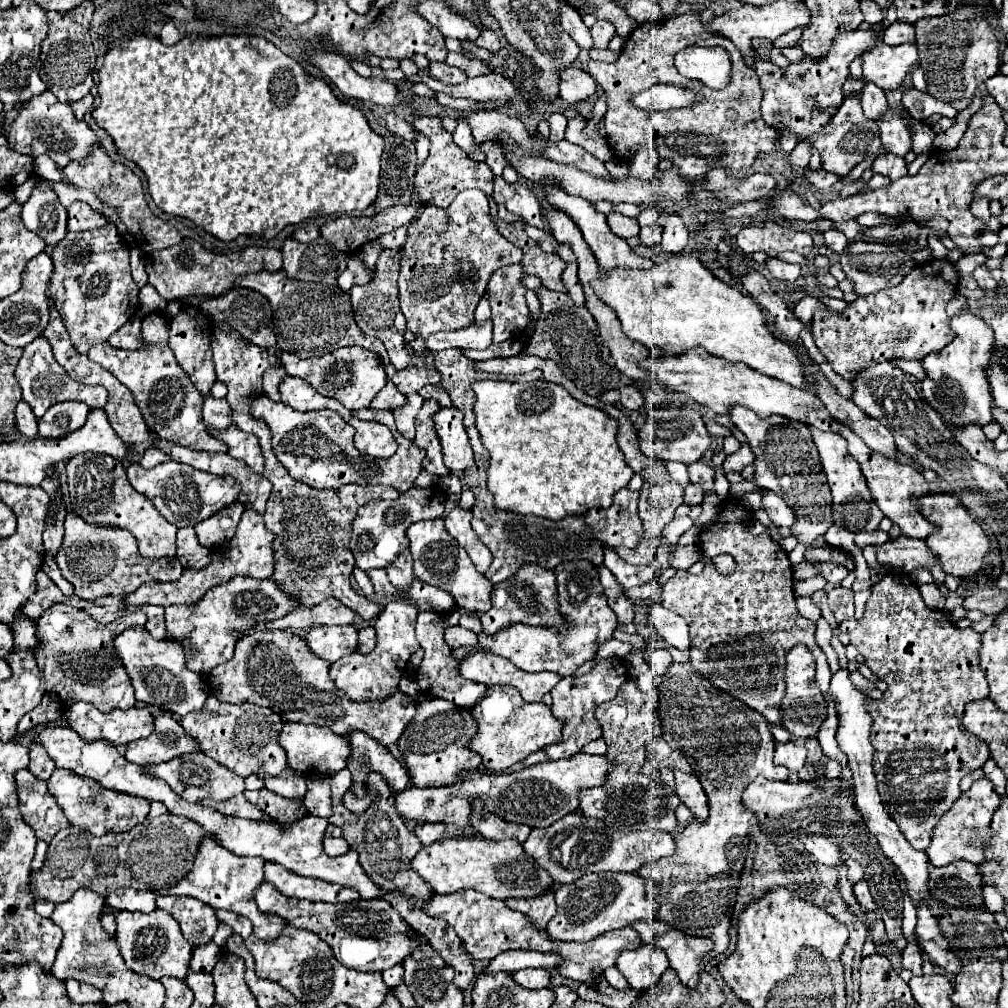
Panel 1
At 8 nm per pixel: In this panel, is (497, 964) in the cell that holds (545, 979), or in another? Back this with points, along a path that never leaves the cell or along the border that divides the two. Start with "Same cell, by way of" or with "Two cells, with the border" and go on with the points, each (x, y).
Two cells, with the border (512, 974), (516, 973), (517, 971), (520, 971), (521, 969), (547, 969)

